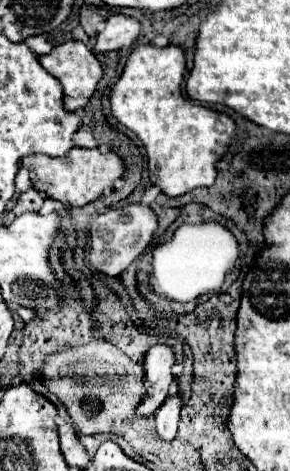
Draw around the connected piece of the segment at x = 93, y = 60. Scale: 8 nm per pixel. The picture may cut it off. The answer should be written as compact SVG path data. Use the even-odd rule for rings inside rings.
M66 41L66 43L54 47L52 53L40 57L40 63L48 73L52 73L62 83L62 87L64 87L64 107L68 111L84 109L88 105L90 97L94 95L98 81L102 79L102 63L94 55L94 51L82 41Z

